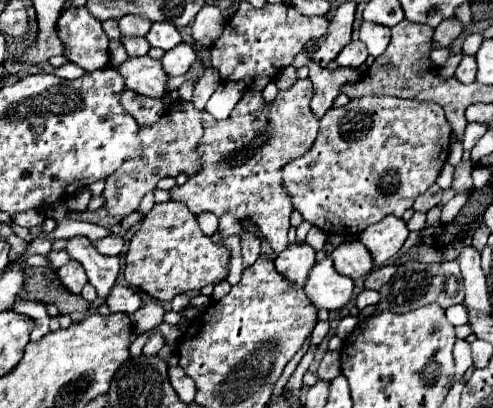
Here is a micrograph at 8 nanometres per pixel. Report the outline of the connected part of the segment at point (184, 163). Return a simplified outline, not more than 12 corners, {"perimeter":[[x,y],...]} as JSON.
{"perimeter":[[171,102],[139,128],[143,156],[105,180],[121,222],[165,176],[195,174],[201,110]]}

